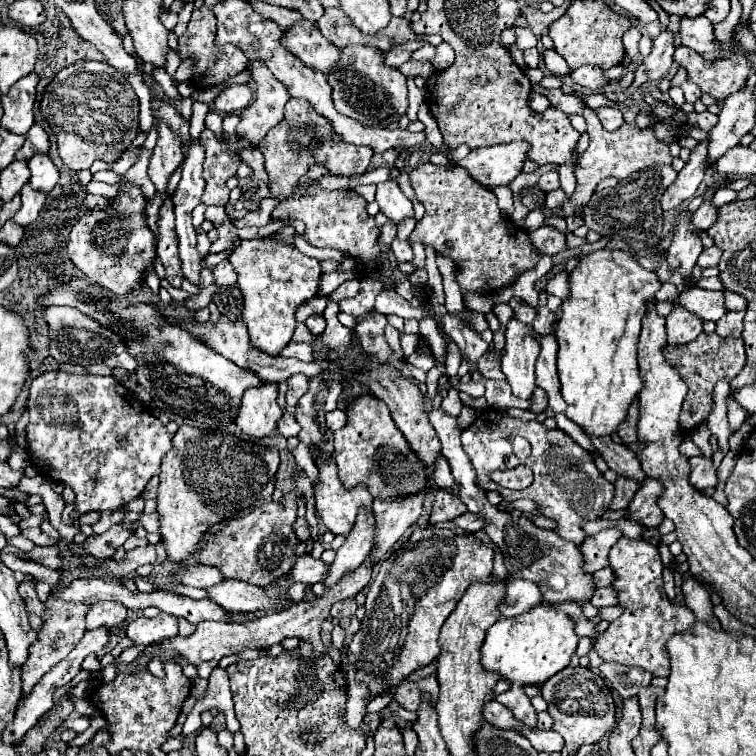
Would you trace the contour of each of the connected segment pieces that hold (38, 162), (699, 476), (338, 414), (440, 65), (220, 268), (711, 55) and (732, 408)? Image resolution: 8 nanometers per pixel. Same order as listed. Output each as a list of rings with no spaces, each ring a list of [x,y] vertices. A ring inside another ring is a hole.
[[[34,154],[28,160],[28,168],[32,172],[30,176],[30,184],[34,190],[42,190],[42,192],[50,192],[54,188],[54,184],[58,182],[58,168],[52,164],[52,160],[48,158],[48,154]]]
[[[706,456],[690,458],[690,466],[692,466],[690,484],[694,484],[694,488],[704,490],[708,486],[718,484],[718,476],[716,476],[716,468],[712,464],[712,458],[706,458]]]
[[[332,410],[332,412],[328,412],[326,414],[326,424],[328,424],[328,428],[330,430],[338,430],[338,428],[342,428],[344,424],[346,424],[346,412],[344,410]]]
[[[442,42],[442,44],[436,48],[436,56],[430,60],[430,64],[432,64],[436,70],[444,70],[444,68],[448,68],[452,62],[454,62],[454,50],[452,50],[450,44]]]
[[[222,260],[220,264],[216,264],[216,266],[212,268],[212,274],[214,274],[216,284],[220,284],[220,286],[234,284],[234,282],[238,280],[238,274],[236,274],[234,268],[228,264],[228,260]]]
[[[696,16],[696,18],[682,18],[682,44],[686,48],[692,48],[694,52],[698,52],[700,56],[704,56],[704,60],[718,60],[722,58],[718,42],[712,34],[712,24],[706,16]]]
[[[728,396],[728,420],[730,420],[730,430],[732,432],[736,432],[742,426],[746,416],[748,416],[748,412],[744,408],[740,408],[732,396]]]

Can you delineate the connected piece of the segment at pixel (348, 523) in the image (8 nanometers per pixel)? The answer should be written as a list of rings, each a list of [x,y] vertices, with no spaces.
[[[312,448],[314,450],[314,464],[318,466],[318,482],[314,482],[314,500],[316,500],[316,512],[318,516],[322,518],[322,522],[326,524],[326,528],[332,532],[332,534],[342,534],[342,536],[348,536],[352,526],[354,526],[354,520],[356,520],[356,514],[358,514],[358,508],[360,506],[372,506],[372,496],[368,492],[368,488],[364,484],[358,484],[354,488],[344,488],[340,478],[338,478],[338,468],[334,464],[334,460],[324,460],[322,458],[322,450],[320,448]]]

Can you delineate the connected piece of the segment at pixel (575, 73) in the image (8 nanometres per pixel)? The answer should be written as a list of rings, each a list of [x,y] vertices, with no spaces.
[[[582,66],[582,68],[576,68],[570,72],[570,78],[576,86],[580,88],[586,88],[586,90],[598,90],[602,86],[606,86],[608,82],[604,80],[604,72],[594,68],[594,66]]]

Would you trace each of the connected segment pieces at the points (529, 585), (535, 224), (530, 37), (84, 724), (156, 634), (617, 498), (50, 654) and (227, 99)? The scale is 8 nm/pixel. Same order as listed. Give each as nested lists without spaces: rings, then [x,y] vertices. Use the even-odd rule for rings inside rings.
[[[510,580],[506,586],[506,600],[500,606],[500,612],[504,618],[520,616],[522,612],[528,612],[536,604],[542,602],[542,594],[538,592],[538,586],[530,580]]]
[[[540,210],[530,212],[528,218],[526,218],[526,222],[524,222],[524,230],[526,232],[532,232],[532,230],[538,230],[542,226],[546,226],[546,214],[540,212]]]
[[[512,26],[512,30],[518,34],[518,42],[516,46],[522,48],[522,50],[528,50],[528,48],[534,48],[536,46],[536,36],[532,34],[530,28],[518,28],[518,26]]]
[[[72,712],[72,714],[56,728],[56,734],[62,734],[64,730],[84,732],[88,726],[90,726],[90,718],[88,718],[88,716],[82,716],[82,714],[78,714],[78,712]]]
[[[160,612],[156,618],[136,618],[128,626],[128,636],[136,644],[152,644],[156,640],[164,640],[170,636],[178,636],[178,618],[166,612]]]
[[[618,478],[616,480],[616,494],[614,494],[614,500],[610,502],[610,508],[612,510],[624,510],[630,504],[630,500],[634,498],[636,486],[638,486],[638,482],[632,482],[632,480],[626,480],[626,478]]]
[[[48,596],[44,606],[46,608],[44,608],[42,628],[38,632],[38,640],[30,646],[30,656],[28,656],[26,664],[22,666],[22,696],[28,696],[34,688],[34,684],[38,684],[38,680],[46,672],[50,672],[50,668],[54,668],[60,660],[64,660],[86,632],[84,618],[90,610],[88,604],[70,604],[66,600],[54,600],[52,596]]]
[[[232,84],[226,86],[214,100],[214,108],[220,114],[230,114],[230,112],[240,112],[246,108],[252,100],[252,92],[246,84]]]

